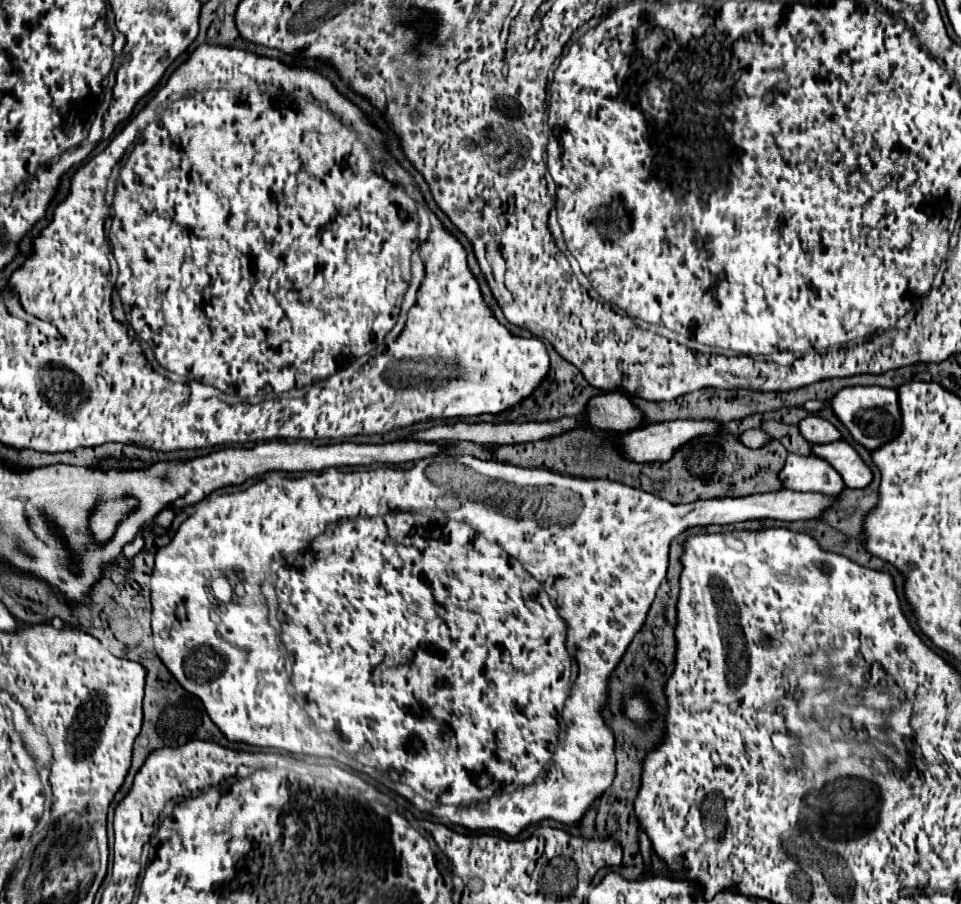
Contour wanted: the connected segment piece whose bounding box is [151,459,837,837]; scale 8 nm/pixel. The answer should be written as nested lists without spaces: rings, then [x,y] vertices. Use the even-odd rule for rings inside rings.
[[[421,459],[421,461],[417,461],[417,463],[415,463],[415,465],[413,465],[413,467],[411,467],[411,469],[401,469],[401,467],[379,467],[379,469],[369,469],[369,471],[351,471],[351,473],[345,473],[345,471],[341,471],[341,470],[340,470],[340,469],[339,469],[339,468],[335,468],[335,467],[331,467],[331,468],[329,468],[329,469],[325,469],[325,471],[321,471],[321,473],[317,473],[317,471],[309,471],[309,473],[303,473],[303,475],[299,475],[299,477],[291,477],[291,479],[289,479],[289,477],[283,477],[283,475],[281,475],[281,473],[271,473],[271,475],[269,475],[269,477],[267,477],[267,479],[261,479],[261,481],[259,481],[259,483],[255,483],[255,485],[253,485],[253,487],[249,487],[249,489],[245,489],[245,491],[237,491],[237,493],[229,493],[229,495],[217,495],[217,493],[215,493],[215,495],[209,495],[209,497],[207,497],[207,499],[205,499],[205,501],[201,501],[201,503],[199,503],[199,505],[197,505],[197,511],[195,511],[195,513],[193,513],[193,515],[191,515],[191,517],[189,517],[189,519],[187,519],[187,521],[185,521],[185,523],[181,523],[181,527],[179,527],[179,529],[177,529],[177,533],[175,533],[175,537],[173,537],[173,539],[171,539],[171,543],[169,543],[169,545],[167,545],[167,547],[161,547],[161,549],[159,549],[159,551],[157,551],[157,553],[156,553],[156,554],[155,554],[155,561],[154,561],[154,569],[153,569],[153,575],[151,575],[151,603],[153,603],[153,641],[155,641],[155,651],[157,651],[157,655],[159,655],[159,657],[161,657],[161,661],[163,661],[163,663],[165,663],[165,667],[167,667],[167,669],[169,669],[169,671],[171,671],[171,675],[173,675],[173,677],[175,677],[175,679],[177,679],[177,681],[179,681],[179,683],[181,683],[181,685],[183,685],[183,687],[185,687],[185,689],[187,689],[187,691],[189,691],[189,693],[193,693],[193,695],[197,695],[197,697],[199,697],[199,699],[201,699],[201,701],[203,701],[203,705],[205,705],[205,709],[207,709],[207,713],[209,713],[209,717],[211,717],[211,719],[213,719],[213,723],[215,723],[215,725],[217,725],[217,727],[219,727],[219,729],[221,729],[221,731],[223,731],[223,733],[225,733],[225,737],[227,737],[227,739],[229,739],[229,741],[243,741],[243,743],[247,743],[247,745],[257,745],[257,747],[275,747],[275,749],[283,749],[283,751],[289,751],[289,753],[293,753],[293,755],[313,755],[313,757],[317,757],[317,755],[319,755],[319,757],[335,757],[335,759],[341,759],[341,757],[343,757],[343,759],[347,759],[347,763],[349,763],[349,765],[353,765],[353,767],[361,767],[361,765],[369,765],[369,767],[375,767],[375,769],[373,769],[373,775],[371,775],[371,773],[366,773],[366,774],[368,774],[368,775],[370,775],[370,776],[372,776],[372,777],[374,777],[374,778],[375,778],[375,779],[377,779],[377,780],[378,780],[378,781],[380,781],[380,780],[381,780],[381,782],[382,782],[382,783],[385,783],[385,785],[387,785],[387,787],[391,787],[391,789],[395,789],[395,791],[397,791],[397,793],[401,793],[401,795],[403,795],[403,797],[407,797],[407,799],[409,799],[409,801],[411,801],[411,803],[413,803],[413,805],[415,805],[415,807],[419,807],[419,809],[423,809],[423,811],[431,811],[431,813],[433,813],[433,815],[437,815],[437,817],[439,817],[439,819],[449,819],[449,821],[451,821],[451,823],[457,823],[457,825],[463,825],[463,827],[469,827],[469,829],[495,829],[495,831],[501,831],[501,833],[505,833],[505,835],[509,835],[509,837],[515,837],[515,835],[517,835],[517,833],[519,833],[519,831],[521,831],[521,829],[525,829],[525,827],[527,827],[527,825],[531,825],[531,823],[537,823],[537,821],[541,821],[541,819],[555,819],[555,821],[561,821],[561,823],[567,823],[567,825],[573,825],[573,823],[577,823],[577,821],[579,821],[579,819],[581,819],[581,815],[583,815],[583,813],[585,813],[585,811],[587,811],[587,809],[589,809],[589,807],[591,807],[591,803],[593,803],[593,801],[595,801],[595,799],[597,799],[597,797],[599,797],[599,795],[601,795],[601,793],[603,793],[603,791],[605,791],[605,789],[607,789],[607,787],[609,787],[609,785],[611,785],[611,781],[613,781],[613,777],[615,777],[615,753],[613,753],[613,745],[615,745],[615,741],[613,741],[613,733],[611,733],[611,729],[609,729],[609,727],[607,727],[607,725],[605,725],[605,721],[603,721],[603,717],[601,717],[601,709],[603,709],[603,705],[605,705],[605,699],[607,699],[607,679],[609,679],[609,675],[611,675],[611,671],[613,671],[613,669],[615,669],[615,665],[617,665],[617,663],[619,663],[619,659],[621,659],[621,657],[623,657],[623,653],[625,653],[625,649],[627,649],[627,647],[629,647],[629,643],[631,643],[631,641],[633,641],[633,637],[635,637],[635,633],[637,633],[637,631],[639,631],[639,629],[641,629],[641,625],[643,625],[643,621],[645,621],[645,615],[647,615],[647,611],[649,611],[649,607],[651,607],[651,603],[653,603],[653,599],[655,599],[655,591],[657,591],[657,589],[659,589],[659,585],[661,585],[661,581],[663,581],[663,577],[665,577],[665,573],[667,573],[667,557],[669,557],[669,545],[671,545],[671,541],[673,541],[673,539],[675,539],[675,537],[677,537],[677,535],[681,535],[681,533],[683,533],[683,531],[687,531],[687,529],[691,529],[691,527],[707,527],[707,525],[729,525],[729,523],[737,523],[737,521],[749,521],[749,519],[779,519],[779,521],[799,521],[799,519],[817,519],[817,517],[821,517],[821,513],[823,513],[823,511],[825,511],[825,509],[827,509],[827,507],[829,507],[829,505],[833,505],[833,501],[835,501],[835,499],[837,499],[837,497],[827,497],[827,495],[821,495],[821,493],[801,493],[801,491],[789,491],[789,489],[779,489],[779,491],[773,491],[773,493],[755,493],[755,495],[749,495],[749,497],[739,497],[739,499],[737,499],[737,497],[717,497],[717,499],[701,499],[701,501],[693,501],[693,503],[685,503],[685,505],[673,505],[673,503],[669,503],[669,501],[665,501],[665,499],[661,499],[661,497],[657,497],[657,495],[651,495],[651,493],[647,493],[647,491],[641,491],[641,489],[633,489],[633,487],[629,487],[629,485],[623,485],[623,483],[617,483],[617,481],[609,481],[609,479],[579,479],[579,477],[569,477],[569,475],[559,475],[559,473],[555,473],[555,471],[549,471],[549,469],[521,469],[521,467],[515,467],[515,465],[509,465],[509,463],[499,463],[499,461],[493,461],[493,459],[491,459],[491,461],[481,461],[481,475],[485,475],[485,477],[493,477],[493,479],[501,479],[501,481],[509,481],[509,483],[513,483],[513,485],[517,485],[517,487],[525,487],[525,485],[529,485],[529,487],[543,487],[543,485],[549,485],[549,489],[543,489],[543,507],[545,507],[545,509],[541,509],[541,511],[539,511],[539,513],[541,513],[541,515],[539,515],[539,519],[535,519],[535,517],[529,517],[529,515],[525,515],[525,513],[519,513],[519,515],[503,515],[503,511],[487,511],[487,509],[489,509],[489,507],[487,507],[487,505],[495,505],[495,507],[497,507],[497,501],[495,501],[495,495],[493,495],[493,499],[487,499],[487,503],[483,503],[483,505],[481,505],[481,509],[479,509],[479,503],[473,503],[473,501],[469,501],[469,499],[461,499],[461,509],[459,509],[459,511],[457,511],[457,513],[455,513],[455,511],[453,511],[453,513],[451,513],[451,515],[447,515],[447,513],[443,513],[443,511],[439,511],[439,509],[437,509],[437,505],[435,505],[435,503],[437,503],[437,497],[441,497],[441,495],[447,495],[447,491],[445,491],[445,489],[441,489],[441,487],[437,487],[437,485],[433,485],[433,483],[431,483],[431,481],[429,481],[429,479],[427,479],[427,477],[425,477],[425,467],[427,467],[427,465],[429,465],[429,461],[427,461],[427,459]],[[217,577],[227,577],[227,578],[230,578],[230,579],[229,579],[229,583],[231,583],[231,587],[233,587],[233,595],[231,595],[231,601],[229,601],[229,603],[223,603],[223,604],[224,604],[224,607],[225,607],[225,608],[222,608],[222,610],[223,610],[223,611],[222,611],[222,612],[221,612],[221,611],[220,611],[220,613],[219,613],[219,614],[220,614],[220,615],[219,615],[219,616],[217,616],[217,615],[215,615],[215,599],[216,599],[216,600],[217,600],[217,601],[219,601],[219,599],[217,599],[217,597],[215,597],[215,595],[213,595],[213,591],[211,591],[211,581],[213,581],[213,579],[217,579]],[[261,581],[263,581],[263,582],[262,582],[262,584],[263,584],[263,583],[264,583],[264,582],[268,582],[268,583],[269,583],[269,582],[270,582],[270,583],[272,583],[272,584],[273,584],[273,582],[274,582],[274,581],[275,581],[275,589],[277,589],[277,599],[279,599],[279,611],[281,611],[281,613],[285,613],[285,615],[287,615],[287,623],[285,623],[285,625],[283,625],[283,629],[281,629],[281,639],[280,639],[280,635],[279,635],[279,631],[278,631],[278,630],[277,630],[277,629],[275,629],[275,628],[273,628],[273,627],[271,627],[271,625],[269,625],[269,619],[267,619],[267,617],[269,617],[269,609],[267,609],[267,603],[265,603],[265,597],[263,597],[263,593],[261,593],[261,585],[262,585],[262,584],[261,584]],[[567,637],[571,637],[571,639],[573,639],[573,645],[575,645],[575,661],[577,661],[577,679],[575,679],[575,681],[573,681],[573,683],[571,683],[571,681],[569,681],[569,669],[571,669],[571,657],[569,657],[569,651],[567,651],[567,645],[565,645],[565,643],[567,643]],[[286,649],[287,649],[287,651],[289,651],[289,653],[291,653],[291,655],[293,655],[293,657],[294,657],[294,665],[293,665],[293,668],[292,668],[292,667],[290,667],[290,665],[289,665],[289,663],[291,663],[291,662],[288,662],[288,661],[289,661],[289,660],[288,660],[288,659],[287,659],[287,658],[288,658],[288,653],[287,653],[287,652],[285,652],[285,651],[286,651]],[[565,701],[573,701],[573,725],[569,725],[569,741],[561,741],[561,713],[565,713]],[[380,771],[383,771],[383,773],[397,773],[397,775],[399,775],[399,777],[401,777],[401,781],[403,781],[403,783],[401,783],[401,781],[393,781],[393,779],[389,779],[389,778],[388,778],[388,777],[387,777],[387,776],[385,776],[385,775],[382,775],[382,774],[381,774],[381,773],[380,773]]]

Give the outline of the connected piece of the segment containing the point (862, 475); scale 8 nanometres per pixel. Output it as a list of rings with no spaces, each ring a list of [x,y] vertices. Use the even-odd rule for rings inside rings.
[[[833,441],[827,445],[813,445],[813,455],[829,461],[851,489],[863,489],[871,483],[871,469],[863,463],[857,451],[847,441]]]

